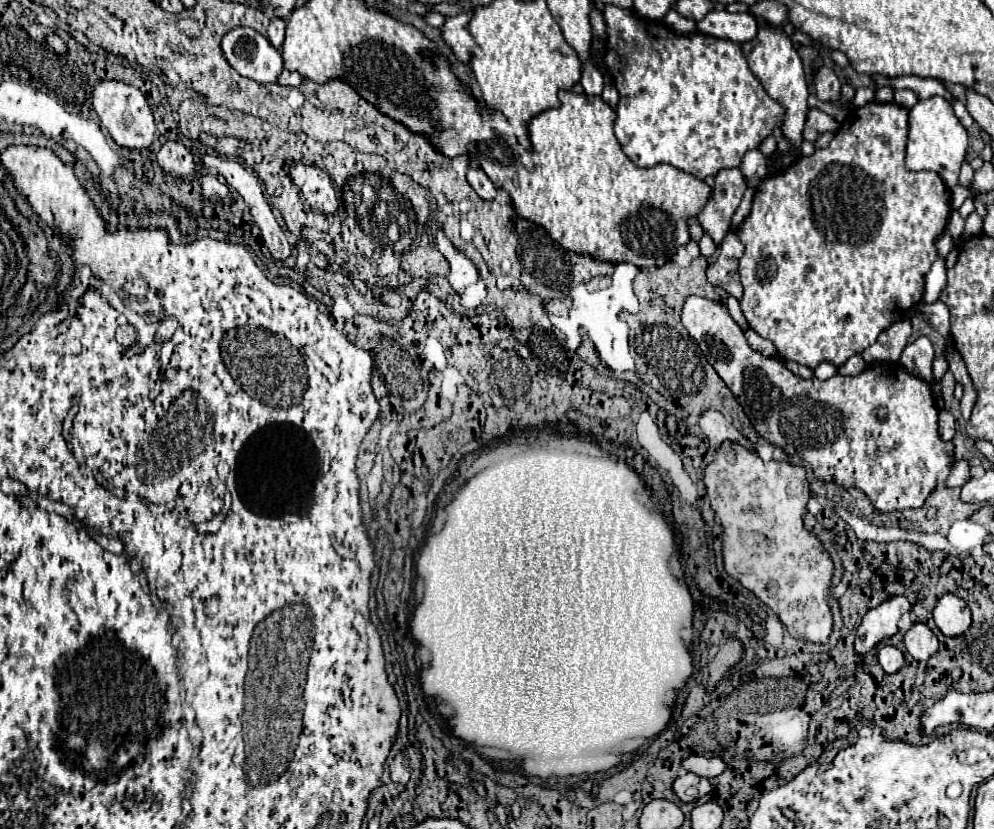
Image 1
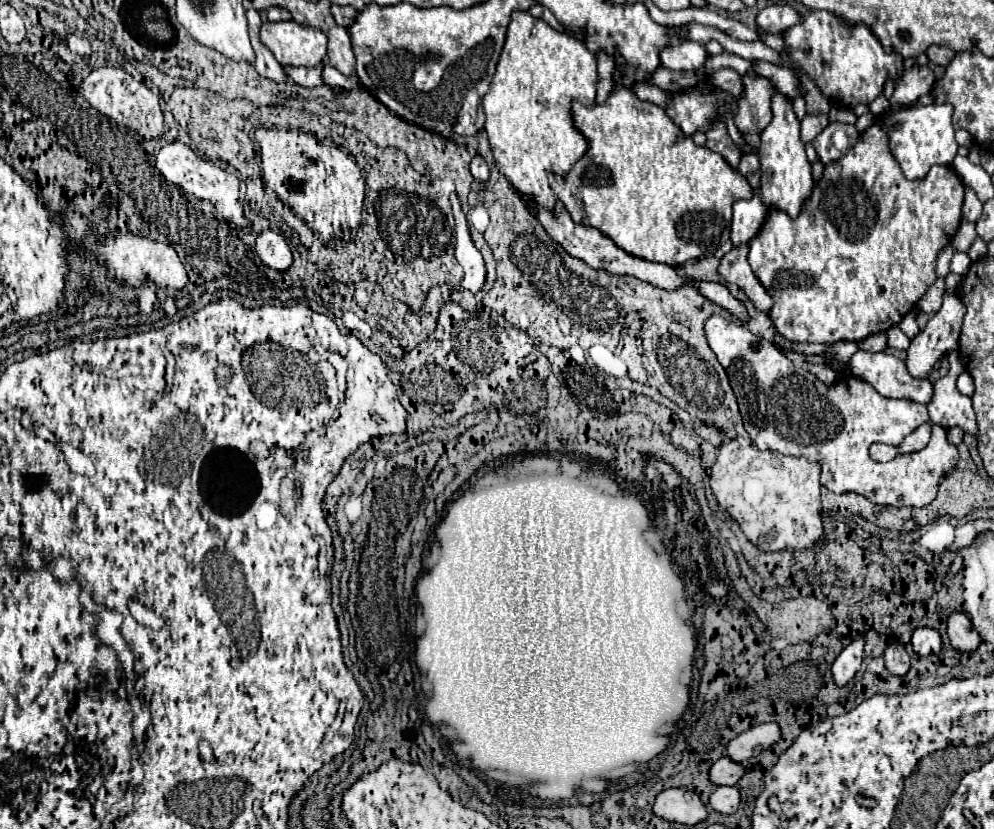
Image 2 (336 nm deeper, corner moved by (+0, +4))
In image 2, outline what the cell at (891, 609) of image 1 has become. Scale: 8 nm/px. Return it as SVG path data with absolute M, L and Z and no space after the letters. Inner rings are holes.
M860 636L852 644L848 644L832 664L832 678L836 686L846 686L854 678L854 674L860 670L862 658L864 658L864 638Z

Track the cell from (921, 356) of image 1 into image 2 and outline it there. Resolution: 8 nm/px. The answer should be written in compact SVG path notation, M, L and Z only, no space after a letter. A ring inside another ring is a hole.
M958 350L950 352L947 356L950 364L950 372L934 382L934 396L928 404L928 412L934 424L940 424L942 428L960 426L964 432L976 436L976 416L974 408L968 396L960 394L956 388L958 374L964 372L964 364L960 360Z

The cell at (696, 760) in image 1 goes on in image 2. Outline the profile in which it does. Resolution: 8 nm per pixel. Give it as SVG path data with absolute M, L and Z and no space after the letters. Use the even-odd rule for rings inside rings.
M776 722L758 724L754 728L742 732L740 736L736 736L728 744L726 752L728 752L728 756L732 756L732 760L746 762L752 756L758 756L762 750L766 750L774 742L778 742L780 738L782 738L782 732L780 732L780 726Z

